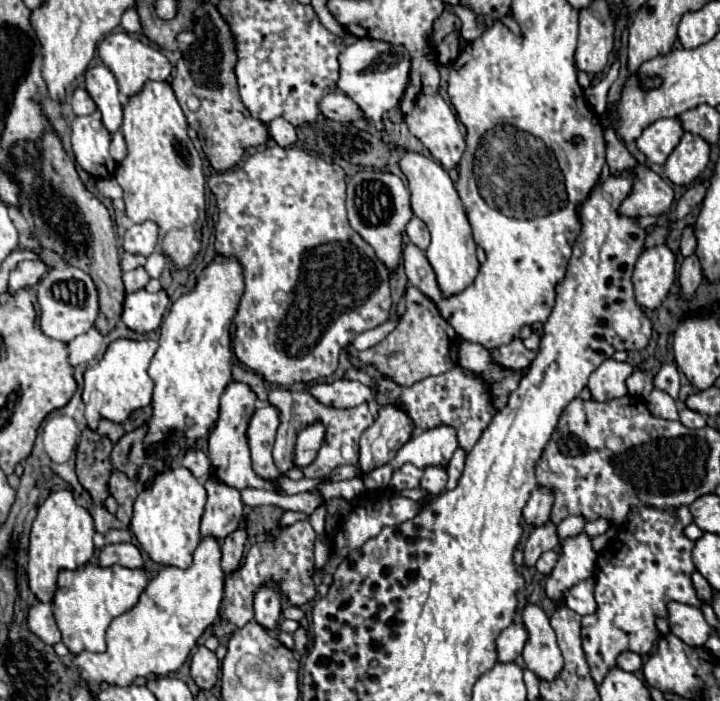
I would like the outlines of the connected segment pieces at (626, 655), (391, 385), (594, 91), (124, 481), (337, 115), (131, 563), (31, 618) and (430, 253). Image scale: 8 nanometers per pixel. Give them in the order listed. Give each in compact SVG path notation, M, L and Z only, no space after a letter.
M621 652L617 656L617 666L627 670L627 672L637 672L643 664L641 664L641 656L635 652Z
M457 366L445 374L427 376L411 386L399 386L391 378L383 376L377 384L375 400L379 406L393 404L401 408L411 418L415 430L431 430L441 424L451 426L457 434L457 442L463 452L469 452L475 446L475 442L481 438L483 430L489 426L493 418L491 396L487 392L487 384L473 374L459 370Z
M617 57L606 74L606 77L604 77L599 84L590 86L584 90L585 98L596 114L601 115L606 111L608 91L617 79L619 71L620 61Z
M111 472L109 492L111 492L111 496L117 500L117 504L119 504L117 518L119 518L125 526L129 526L131 514L133 514L133 502L135 502L135 494L137 494L137 484L135 484L133 480L129 480L125 474L115 474L115 472Z
M343 92L327 94L321 100L321 112L325 114L325 118L335 120L335 122L353 122L353 120L363 118L361 108Z
M131 542L109 544L101 550L99 566L113 566L113 564L121 564L121 566L127 566L127 568L141 568L143 558L141 558L139 548Z
M35 604L29 608L27 614L27 628L39 636L43 642L47 644L57 644L61 642L59 638L59 628L55 626L55 618L53 618L53 608L51 604Z
M403 152L399 166L409 180L413 214L419 216L431 232L431 244L425 250L425 254L427 254L427 260L433 266L433 272L437 276L439 290L441 290L443 298L455 296L455 294L463 292L467 286L471 286L477 272L479 272L479 260L475 254L477 246L475 246L471 226L465 216L461 198L449 178L449 174L443 170L441 164L429 160L421 154Z

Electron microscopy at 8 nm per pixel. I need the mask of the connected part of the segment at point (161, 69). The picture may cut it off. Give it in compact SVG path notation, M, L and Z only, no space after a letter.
M127 32L107 34L99 42L97 54L103 60L103 64L113 72L117 86L119 86L119 92L125 96L137 94L143 88L143 82L147 82L147 80L167 80L171 74L171 64L159 50L153 50L147 44L143 44L141 40L131 38Z

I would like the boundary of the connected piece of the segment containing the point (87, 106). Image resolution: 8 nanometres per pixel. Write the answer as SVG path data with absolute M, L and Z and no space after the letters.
M77 88L71 96L71 108L77 116L87 116L87 114L93 114L97 110L95 102L91 100L91 96L87 94L87 90L83 88Z

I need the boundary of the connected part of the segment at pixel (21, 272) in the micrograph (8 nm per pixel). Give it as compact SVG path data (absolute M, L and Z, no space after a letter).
M41 258L19 262L17 268L11 270L11 276L9 276L11 292L17 292L19 288L27 288L27 286L37 284L41 280L41 276L47 274L47 270L49 270L49 266Z

